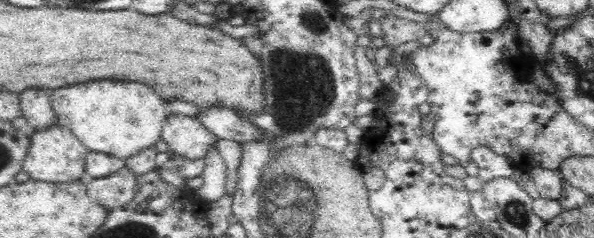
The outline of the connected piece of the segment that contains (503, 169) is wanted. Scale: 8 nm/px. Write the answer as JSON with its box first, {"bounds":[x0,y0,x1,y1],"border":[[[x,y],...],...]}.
{"bounds":[470,147,516,183],"border":[[[477,147],[470,159],[479,167],[479,178],[487,183],[497,177],[511,177],[516,171],[514,161],[507,156],[495,154],[489,147]]]}

